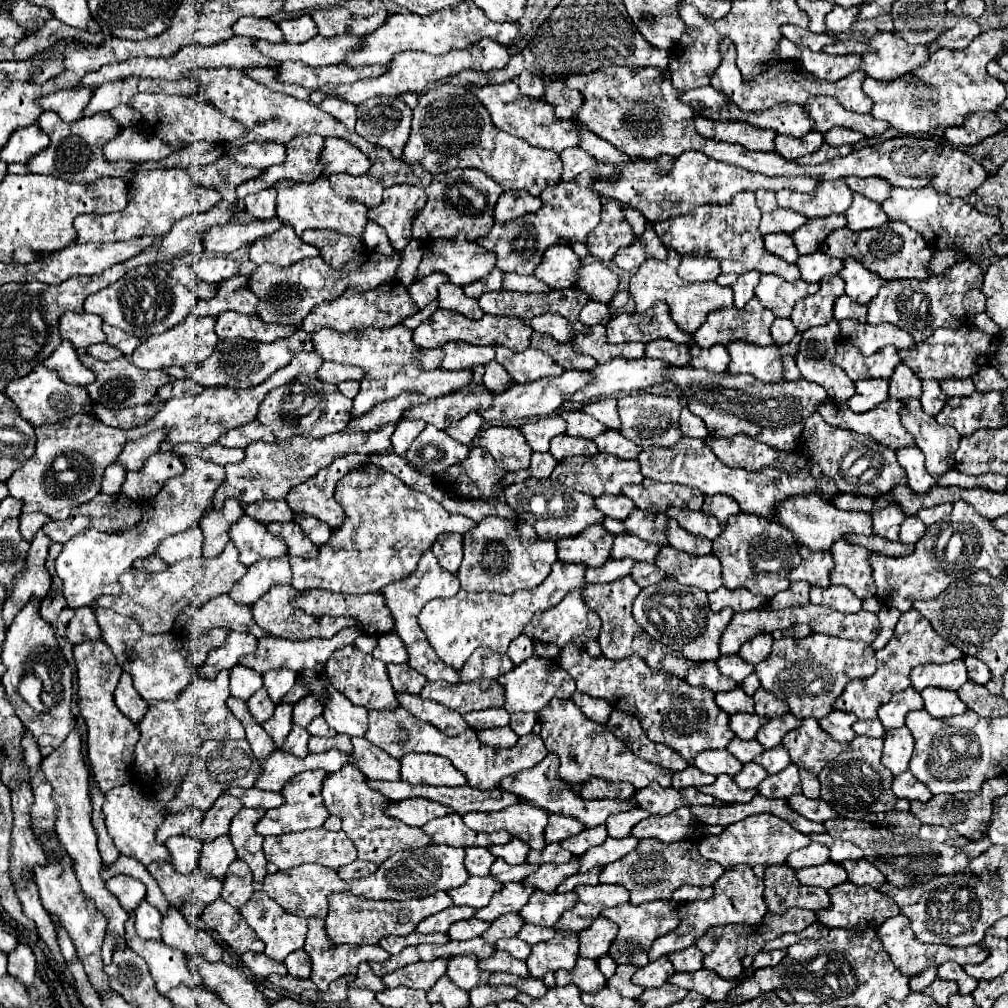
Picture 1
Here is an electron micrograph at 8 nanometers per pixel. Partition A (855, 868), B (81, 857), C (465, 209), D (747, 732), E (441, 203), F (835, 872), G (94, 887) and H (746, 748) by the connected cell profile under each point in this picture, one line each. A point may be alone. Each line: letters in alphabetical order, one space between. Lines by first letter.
A
B G
C E
D
F
H

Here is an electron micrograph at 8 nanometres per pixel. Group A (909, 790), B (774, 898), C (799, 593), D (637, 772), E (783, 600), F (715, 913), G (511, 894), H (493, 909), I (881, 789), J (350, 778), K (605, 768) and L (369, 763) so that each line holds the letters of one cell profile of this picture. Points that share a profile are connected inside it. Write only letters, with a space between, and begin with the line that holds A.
A
B
C E
D K
F
G H
I
J
L

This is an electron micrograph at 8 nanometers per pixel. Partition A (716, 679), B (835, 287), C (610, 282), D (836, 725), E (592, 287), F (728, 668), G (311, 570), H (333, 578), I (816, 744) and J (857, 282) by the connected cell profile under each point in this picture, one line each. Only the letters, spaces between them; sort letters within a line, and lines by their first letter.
A
B
C E
D
F
G H
I
J

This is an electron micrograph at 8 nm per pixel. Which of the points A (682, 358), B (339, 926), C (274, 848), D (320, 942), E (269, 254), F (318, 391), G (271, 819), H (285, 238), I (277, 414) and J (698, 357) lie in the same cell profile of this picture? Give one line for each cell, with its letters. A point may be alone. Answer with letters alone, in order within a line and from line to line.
A
B
C
D
E H
F I
G
J

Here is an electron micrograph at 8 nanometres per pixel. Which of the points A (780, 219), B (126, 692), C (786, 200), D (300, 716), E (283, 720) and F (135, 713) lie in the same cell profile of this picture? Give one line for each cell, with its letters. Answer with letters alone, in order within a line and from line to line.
A
B F
C
D
E

